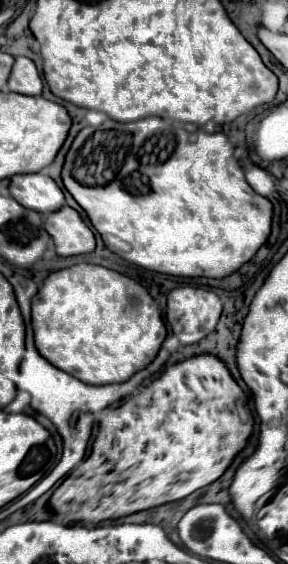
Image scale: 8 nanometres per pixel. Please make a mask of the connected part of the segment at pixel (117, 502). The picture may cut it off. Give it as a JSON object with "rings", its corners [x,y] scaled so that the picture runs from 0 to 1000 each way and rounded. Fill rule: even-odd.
{"rings":[[[688,628],[583,649],[479,699],[424,709],[403,723],[361,727],[313,809],[222,848],[167,887],[188,915],[236,931],[340,931],[486,904],[618,890],[750,855],[792,833],[806,816],[854,794],[875,770],[875,755],[840,752],[819,727],[819,706],[840,702],[847,691],[819,681],[799,656],[757,631]]]}

